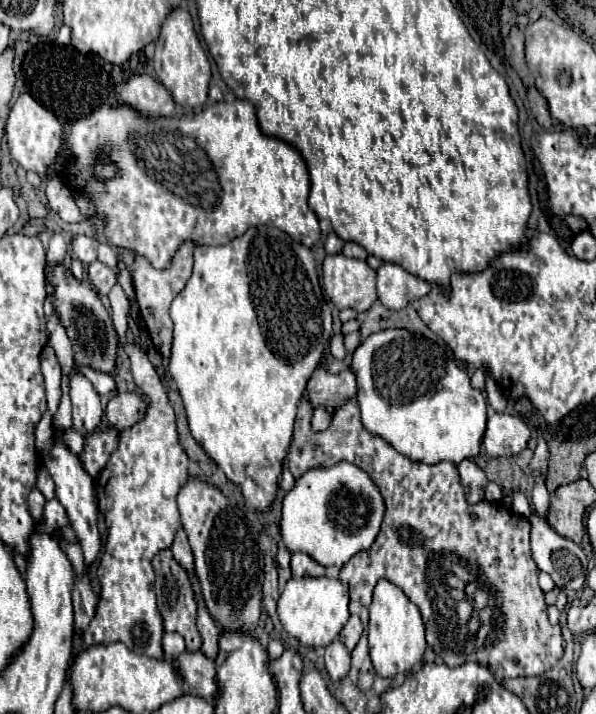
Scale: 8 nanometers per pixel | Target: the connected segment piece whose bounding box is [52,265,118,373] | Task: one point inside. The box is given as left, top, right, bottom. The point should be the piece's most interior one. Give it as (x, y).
(89, 326)

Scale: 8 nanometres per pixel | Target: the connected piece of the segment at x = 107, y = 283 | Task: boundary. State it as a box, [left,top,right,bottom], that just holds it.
[88,261,116,295]

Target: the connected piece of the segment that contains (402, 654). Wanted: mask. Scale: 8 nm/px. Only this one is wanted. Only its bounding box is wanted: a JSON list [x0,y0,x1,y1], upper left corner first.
[368,579,426,677]

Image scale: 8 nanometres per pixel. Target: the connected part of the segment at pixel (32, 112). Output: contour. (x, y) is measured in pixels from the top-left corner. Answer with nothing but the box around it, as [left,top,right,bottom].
[6,93,62,175]

